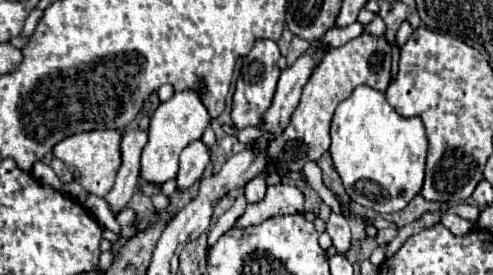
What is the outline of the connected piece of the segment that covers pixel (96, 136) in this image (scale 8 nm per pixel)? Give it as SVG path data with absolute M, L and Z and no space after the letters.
M112 129L78 133L78 135L62 139L54 147L54 157L58 157L68 167L68 171L84 187L86 193L94 193L98 197L104 197L112 189L114 177L118 173L118 167L122 165L120 141L122 141L122 133L120 131L112 131Z

